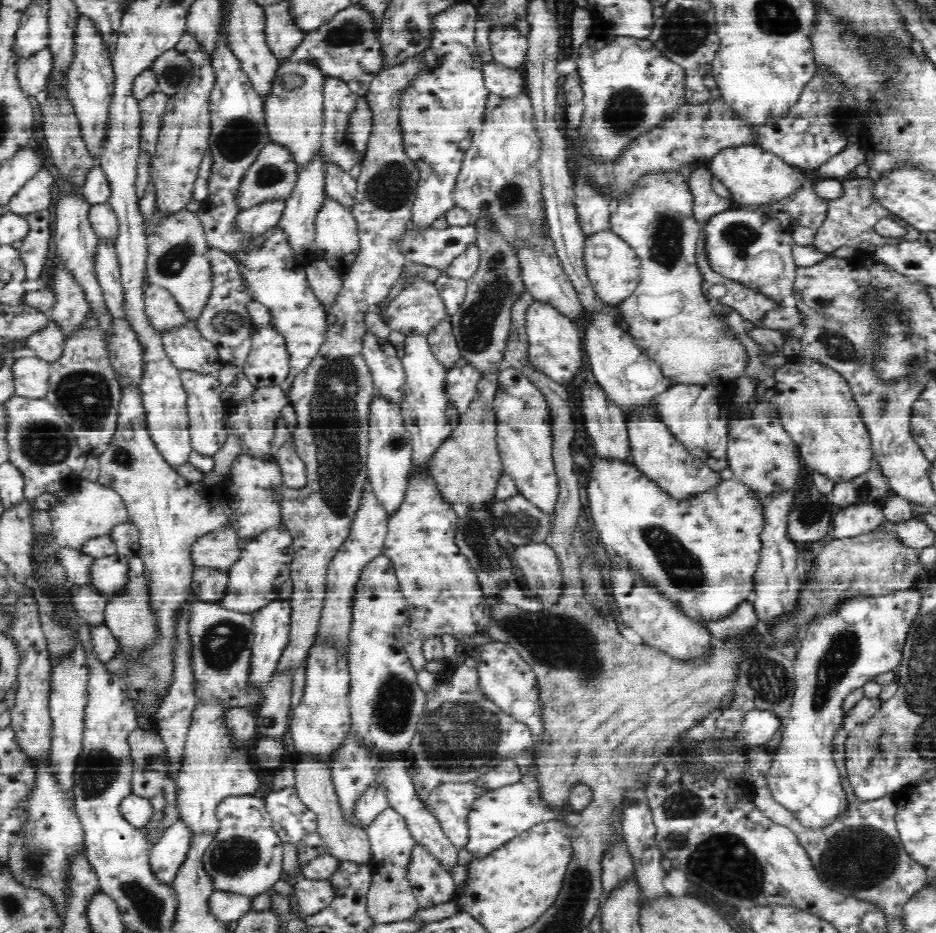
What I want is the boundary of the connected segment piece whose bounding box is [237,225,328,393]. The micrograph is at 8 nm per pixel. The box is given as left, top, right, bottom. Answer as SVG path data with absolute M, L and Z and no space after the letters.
M278 225L269 228L260 234L260 242L262 246L259 249L237 258L248 285L248 293L254 300L272 309L272 326L286 337L291 366L286 380L280 387L287 393L296 376L310 366L312 359L316 358L322 344L326 342L327 307L314 294L305 273L307 266L304 264L304 258L296 254L284 229Z

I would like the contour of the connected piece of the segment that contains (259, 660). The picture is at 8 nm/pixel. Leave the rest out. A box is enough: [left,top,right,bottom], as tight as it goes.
[251,599,292,690]

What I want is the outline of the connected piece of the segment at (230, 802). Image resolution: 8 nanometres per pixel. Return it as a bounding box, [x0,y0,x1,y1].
[204,794,284,897]

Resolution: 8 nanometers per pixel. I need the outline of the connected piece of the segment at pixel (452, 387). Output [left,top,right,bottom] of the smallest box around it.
[446,362,482,416]

